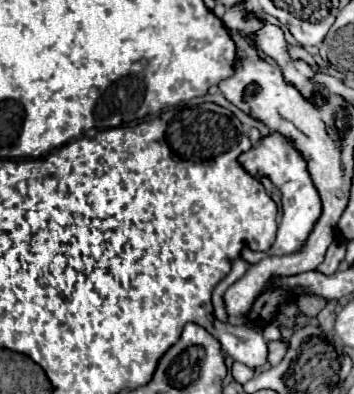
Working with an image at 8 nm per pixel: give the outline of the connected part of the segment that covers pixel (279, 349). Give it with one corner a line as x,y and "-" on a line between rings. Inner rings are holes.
269,342
269,364
271,366
277,366
277,362
281,362
281,358
285,356
287,352
287,342

